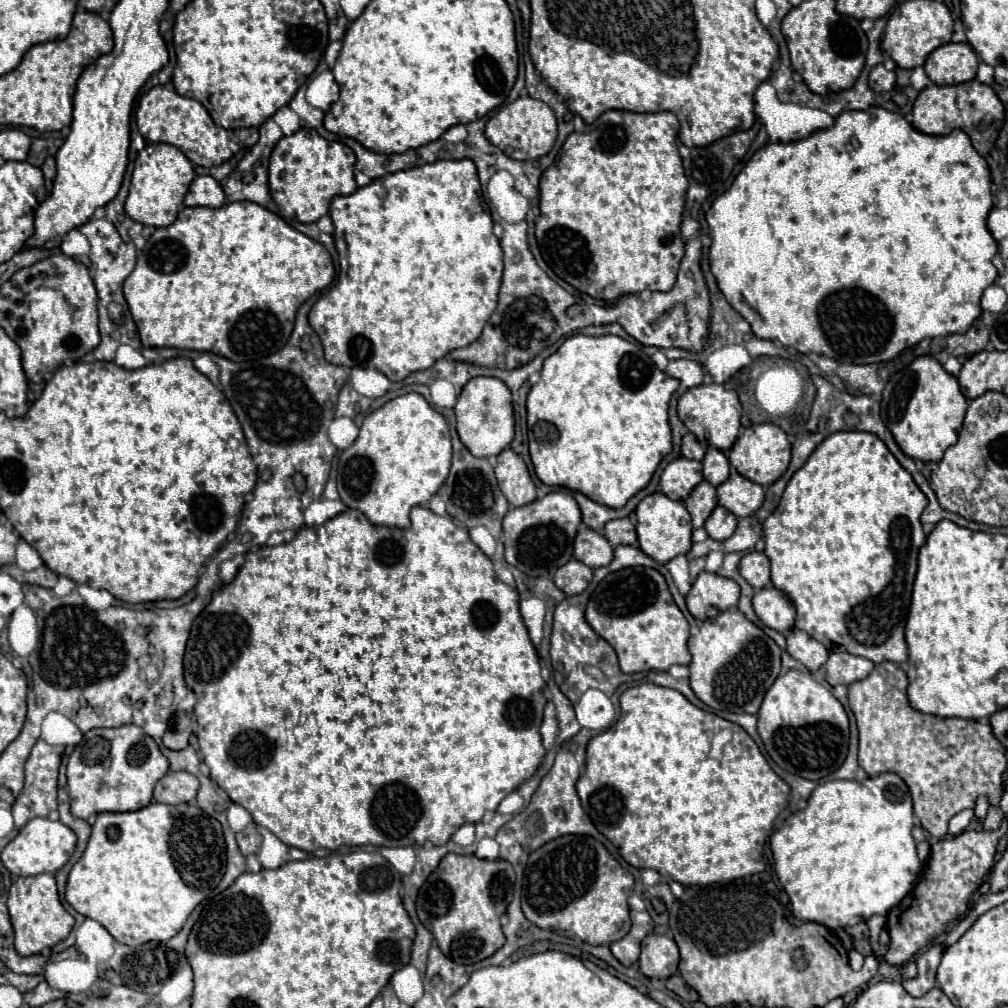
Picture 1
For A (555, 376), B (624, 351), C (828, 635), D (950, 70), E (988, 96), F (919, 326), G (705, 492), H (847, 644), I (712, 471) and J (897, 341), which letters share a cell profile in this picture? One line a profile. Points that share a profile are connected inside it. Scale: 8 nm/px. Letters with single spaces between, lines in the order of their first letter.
A B
C H
D
E
F J
G
I

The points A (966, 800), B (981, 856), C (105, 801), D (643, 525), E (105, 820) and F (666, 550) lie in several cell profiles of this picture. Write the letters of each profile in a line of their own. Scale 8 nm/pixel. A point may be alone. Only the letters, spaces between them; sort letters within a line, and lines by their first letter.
A
B
C
D F
E

